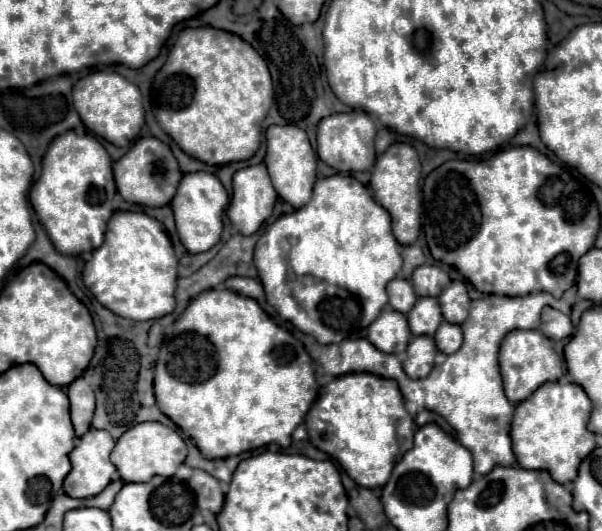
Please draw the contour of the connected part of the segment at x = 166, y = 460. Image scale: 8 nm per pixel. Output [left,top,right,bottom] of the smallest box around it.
[111,422,187,482]

